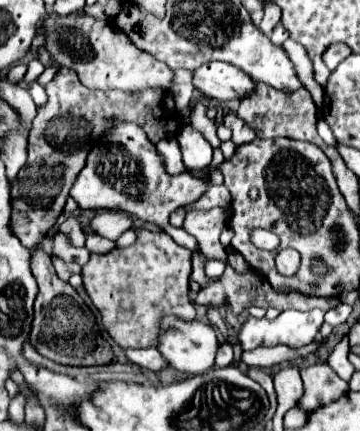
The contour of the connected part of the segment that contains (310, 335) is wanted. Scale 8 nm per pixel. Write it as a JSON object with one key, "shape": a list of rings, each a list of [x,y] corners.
{"shape":[[[288,309],[282,311],[274,321],[268,321],[266,317],[262,319],[248,317],[238,331],[238,341],[244,351],[274,345],[288,345],[292,349],[298,349],[314,341],[322,323],[324,323],[322,309],[312,311]]]}

